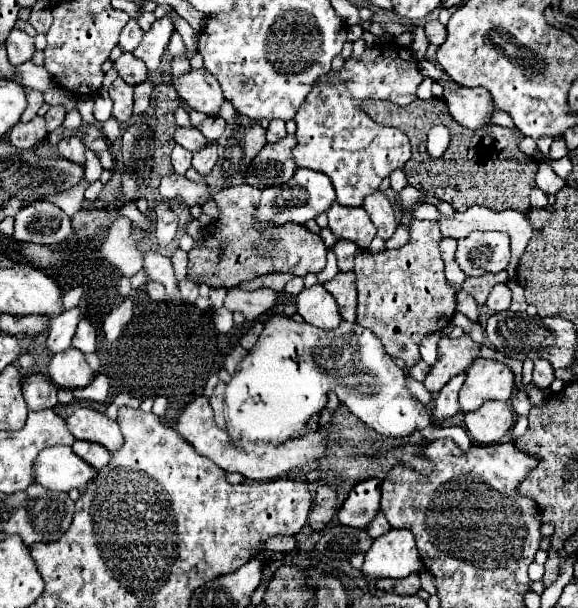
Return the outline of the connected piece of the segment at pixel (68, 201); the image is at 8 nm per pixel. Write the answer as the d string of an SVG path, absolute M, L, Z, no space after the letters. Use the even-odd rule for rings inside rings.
M83 177L75 187L67 189L67 191L63 191L63 193L59 193L59 195L46 196L42 200L59 205L69 217L73 217L73 215L81 209L81 205L83 205L83 193L85 193L87 185L89 185L89 183L87 183L87 179Z

